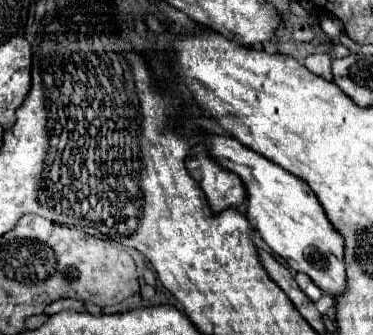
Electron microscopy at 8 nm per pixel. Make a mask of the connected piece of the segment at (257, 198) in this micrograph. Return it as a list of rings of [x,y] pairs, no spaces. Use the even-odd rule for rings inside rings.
[[[210,137],[210,157],[236,173],[246,185],[248,209],[246,215],[250,223],[258,229],[260,237],[270,245],[274,253],[286,259],[288,267],[306,273],[324,293],[342,295],[346,289],[346,269],[344,269],[344,237],[334,229],[330,219],[324,215],[314,191],[300,177],[284,171],[280,165],[268,161],[256,151],[242,145],[232,137]]]

